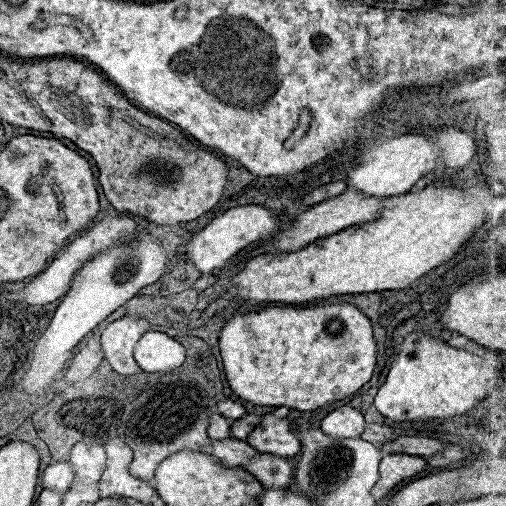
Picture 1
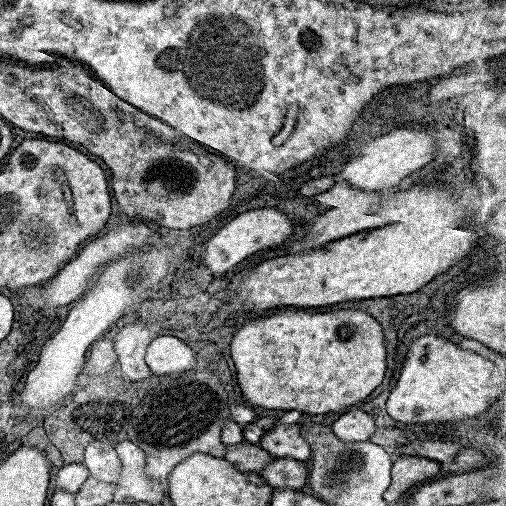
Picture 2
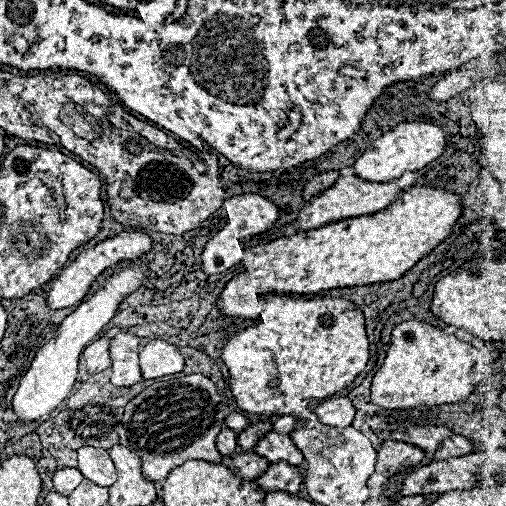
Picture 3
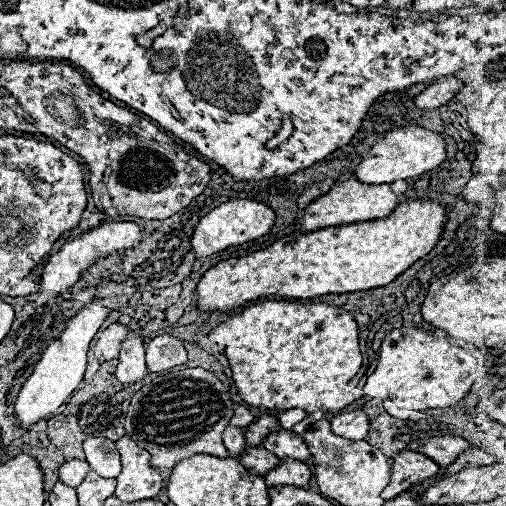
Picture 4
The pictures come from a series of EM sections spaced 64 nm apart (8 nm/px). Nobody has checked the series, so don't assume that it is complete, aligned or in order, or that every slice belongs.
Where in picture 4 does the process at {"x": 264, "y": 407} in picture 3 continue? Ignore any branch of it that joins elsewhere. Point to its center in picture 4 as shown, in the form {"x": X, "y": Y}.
{"x": 287, "y": 353}

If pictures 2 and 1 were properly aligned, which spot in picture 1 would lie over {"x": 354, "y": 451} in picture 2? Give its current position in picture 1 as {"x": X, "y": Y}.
{"x": 342, "y": 447}

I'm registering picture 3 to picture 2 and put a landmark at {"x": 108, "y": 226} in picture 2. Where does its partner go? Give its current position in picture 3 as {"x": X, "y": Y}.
{"x": 101, "y": 231}

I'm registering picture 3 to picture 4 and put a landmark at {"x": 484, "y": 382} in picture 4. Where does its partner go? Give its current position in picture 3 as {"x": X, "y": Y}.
{"x": 490, "y": 376}

